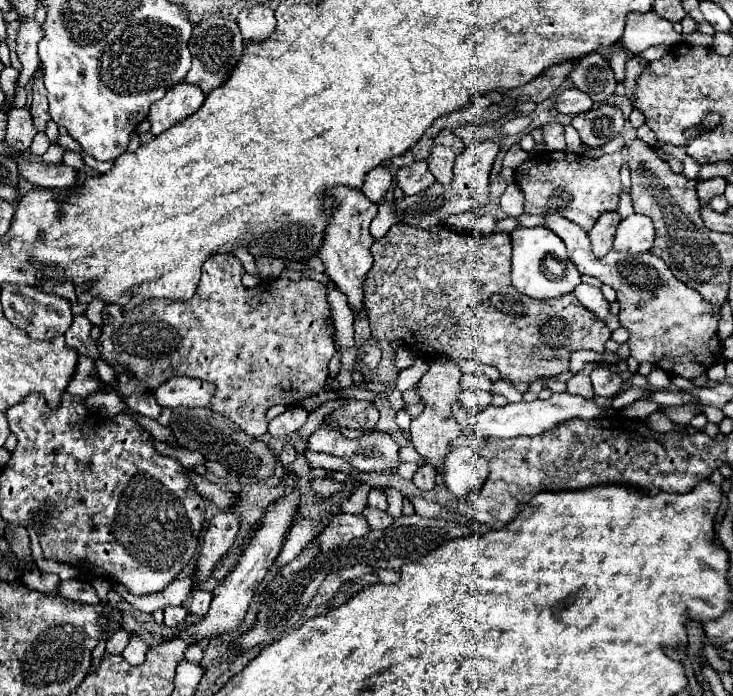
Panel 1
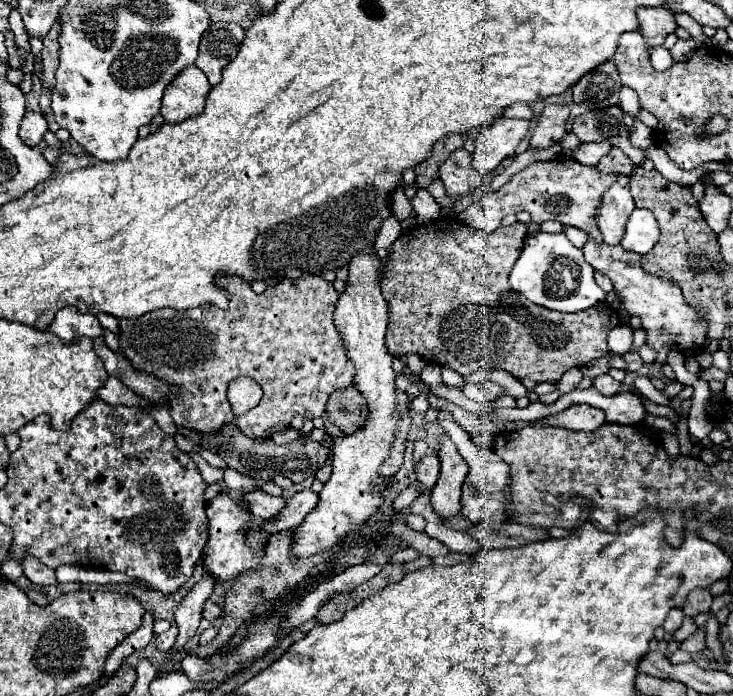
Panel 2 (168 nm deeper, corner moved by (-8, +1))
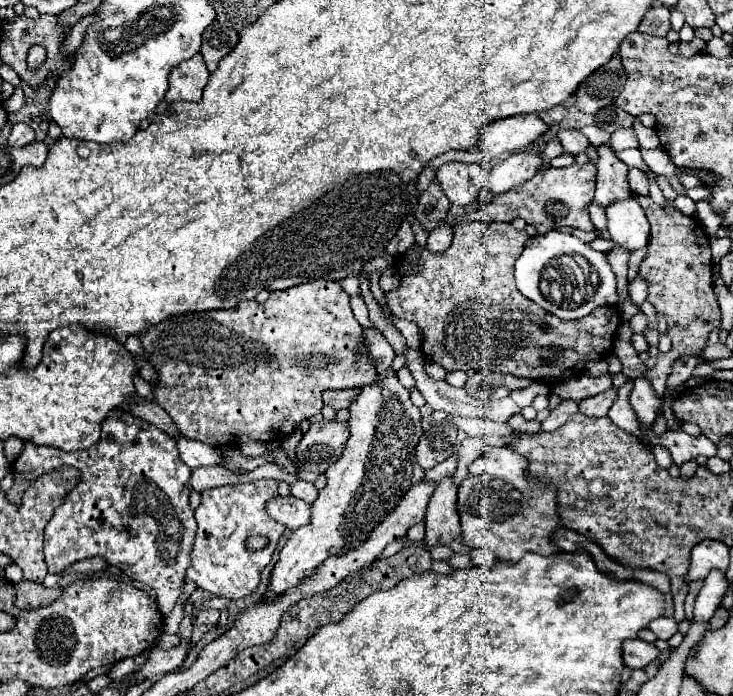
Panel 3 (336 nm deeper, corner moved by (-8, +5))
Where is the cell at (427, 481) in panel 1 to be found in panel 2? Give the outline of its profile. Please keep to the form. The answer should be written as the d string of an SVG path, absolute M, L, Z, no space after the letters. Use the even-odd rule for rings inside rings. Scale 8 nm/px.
M434 451L426 453L418 463L416 463L416 477L422 483L422 487L432 489L438 481L438 473L440 473L440 461L436 457Z

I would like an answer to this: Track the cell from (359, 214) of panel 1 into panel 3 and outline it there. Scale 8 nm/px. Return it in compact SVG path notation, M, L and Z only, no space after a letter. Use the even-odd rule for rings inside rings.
M364 329L364 345L370 351L370 357L380 365L380 385L372 387L362 387L360 395L352 403L350 411L352 417L348 421L350 425L350 439L348 445L344 447L344 453L336 465L332 465L326 471L328 483L312 503L312 521L306 527L300 527L292 531L288 541L284 543L280 551L280 559L272 569L270 575L270 585L266 595L262 597L264 601L274 601L276 597L284 595L288 589L294 589L302 583L302 579L312 577L314 571L334 555L344 555L352 549L358 549L372 529L386 519L386 515L400 503L404 493L412 487L412 465L416 463L416 441L422 435L420 427L420 409L412 405L410 401L410 389L402 387L400 381L396 379L396 373L392 371L392 359L394 359L394 349L386 341L386 337L378 329Z

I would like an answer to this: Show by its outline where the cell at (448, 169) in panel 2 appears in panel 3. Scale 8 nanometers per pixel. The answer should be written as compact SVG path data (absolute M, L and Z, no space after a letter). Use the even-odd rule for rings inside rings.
M446 163L436 171L436 181L452 205L470 205L486 189L486 179L488 169L476 163Z

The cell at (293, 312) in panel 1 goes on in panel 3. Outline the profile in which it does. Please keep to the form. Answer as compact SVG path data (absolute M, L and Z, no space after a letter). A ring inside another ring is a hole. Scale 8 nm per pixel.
M316 279L312 283L302 283L296 287L290 287L286 291L272 291L268 301L256 303L256 301L242 301L236 309L224 309L224 311L204 311L204 313L190 313L190 315L180 315L180 317L172 317L168 321L162 321L160 325L152 327L148 331L148 335L140 337L150 363L156 367L158 371L158 385L154 385L154 393L156 393L156 403L172 417L172 421L176 421L180 433L188 439L196 439L200 443L212 445L212 447L240 447L246 441L282 441L284 437L288 437L296 425L316 413L320 413L320 409L324 407L322 403L322 391L324 389L346 389L346 387L362 387L362 385L374 385L380 381L378 371L376 371L376 363L368 357L366 351L362 351L362 337L364 337L364 329L360 327L360 323L354 319L354 313L350 309L350 295L334 281L324 281L324 279Z

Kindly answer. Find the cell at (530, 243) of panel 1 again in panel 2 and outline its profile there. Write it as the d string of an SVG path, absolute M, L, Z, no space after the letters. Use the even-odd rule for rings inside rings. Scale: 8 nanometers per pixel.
M528 233L522 255L510 273L510 285L532 303L562 313L576 313L606 299L606 293L594 281L594 269L564 233Z

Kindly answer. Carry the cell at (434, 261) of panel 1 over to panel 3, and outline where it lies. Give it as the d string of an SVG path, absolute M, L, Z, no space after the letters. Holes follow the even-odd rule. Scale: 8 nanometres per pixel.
M470 221L454 225L454 239L448 251L438 255L428 253L426 247L420 251L424 269L416 275L404 275L400 287L386 293L386 301L396 317L418 325L422 333L420 349L428 359L440 363L446 371L490 369L556 385L584 371L586 363L604 359L612 351L614 331L622 321L618 307L602 307L580 321L560 321L524 297L518 297L516 303L510 301L510 271L514 271L514 263L524 251L526 239L526 231L518 231L510 223L482 225L482 221Z

